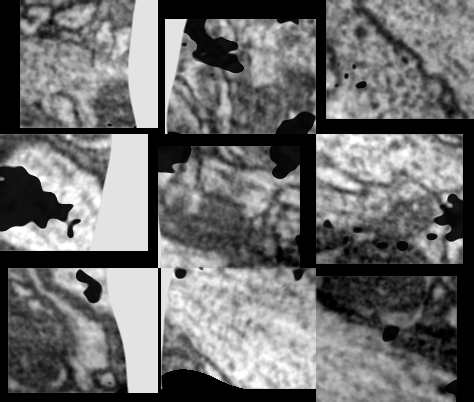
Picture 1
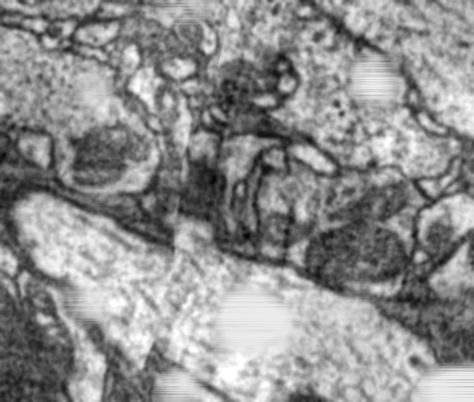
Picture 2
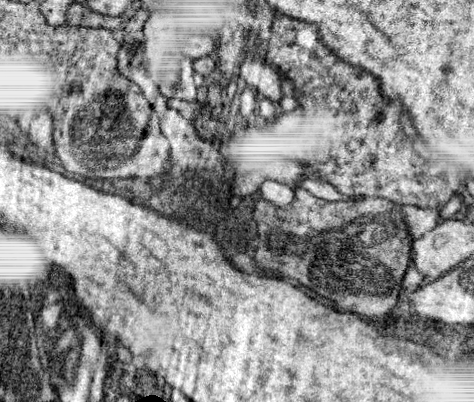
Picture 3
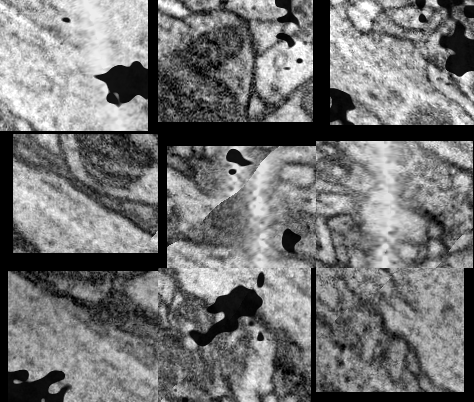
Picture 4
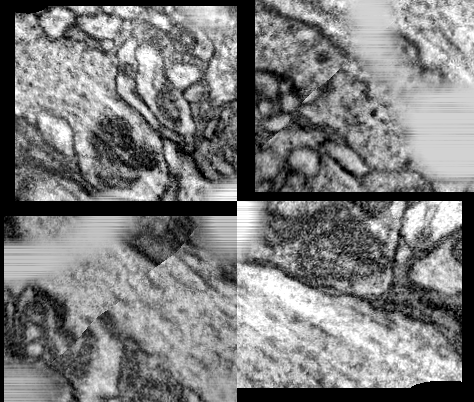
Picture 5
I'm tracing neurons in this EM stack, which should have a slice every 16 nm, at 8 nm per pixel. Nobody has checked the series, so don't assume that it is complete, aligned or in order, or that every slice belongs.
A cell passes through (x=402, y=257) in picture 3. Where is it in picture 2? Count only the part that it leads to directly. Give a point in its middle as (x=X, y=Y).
(x=350, y=231)

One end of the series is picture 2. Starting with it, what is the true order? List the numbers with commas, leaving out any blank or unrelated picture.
2, 1, 5, 4, 3

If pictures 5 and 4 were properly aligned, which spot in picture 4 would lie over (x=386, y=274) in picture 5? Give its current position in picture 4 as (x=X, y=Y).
(x=106, y=284)

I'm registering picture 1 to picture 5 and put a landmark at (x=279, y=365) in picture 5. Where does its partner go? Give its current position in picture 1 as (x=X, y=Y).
(x=295, y=370)

